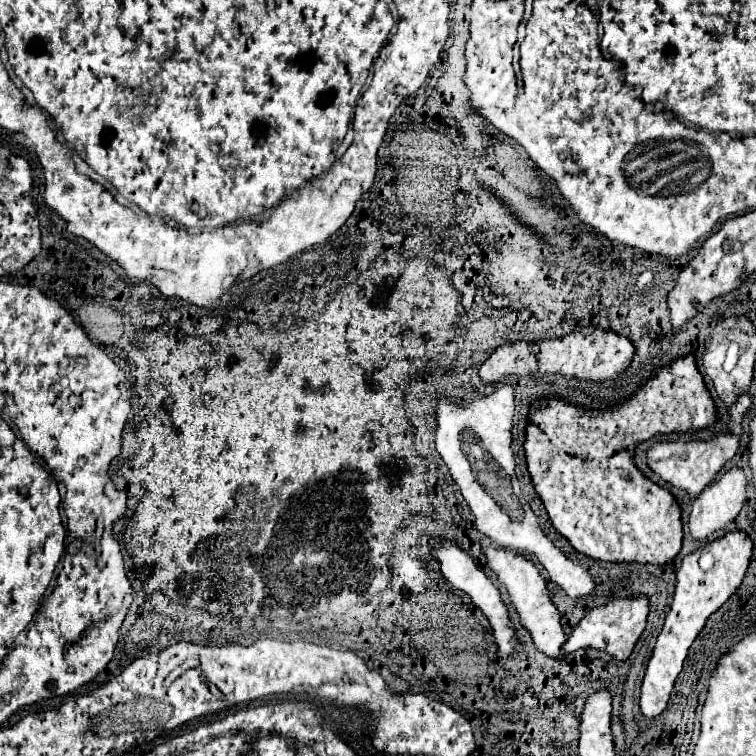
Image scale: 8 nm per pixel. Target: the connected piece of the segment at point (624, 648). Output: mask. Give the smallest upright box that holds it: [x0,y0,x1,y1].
[562,595,650,661]

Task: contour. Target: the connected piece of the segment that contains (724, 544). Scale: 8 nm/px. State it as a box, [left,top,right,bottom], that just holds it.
[640,531,754,717]

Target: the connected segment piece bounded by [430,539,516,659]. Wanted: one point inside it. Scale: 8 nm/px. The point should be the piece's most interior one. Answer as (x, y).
(455, 564)

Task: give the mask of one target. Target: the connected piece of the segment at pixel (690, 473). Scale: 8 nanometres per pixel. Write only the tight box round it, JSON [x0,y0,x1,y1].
[646,393,750,497]

